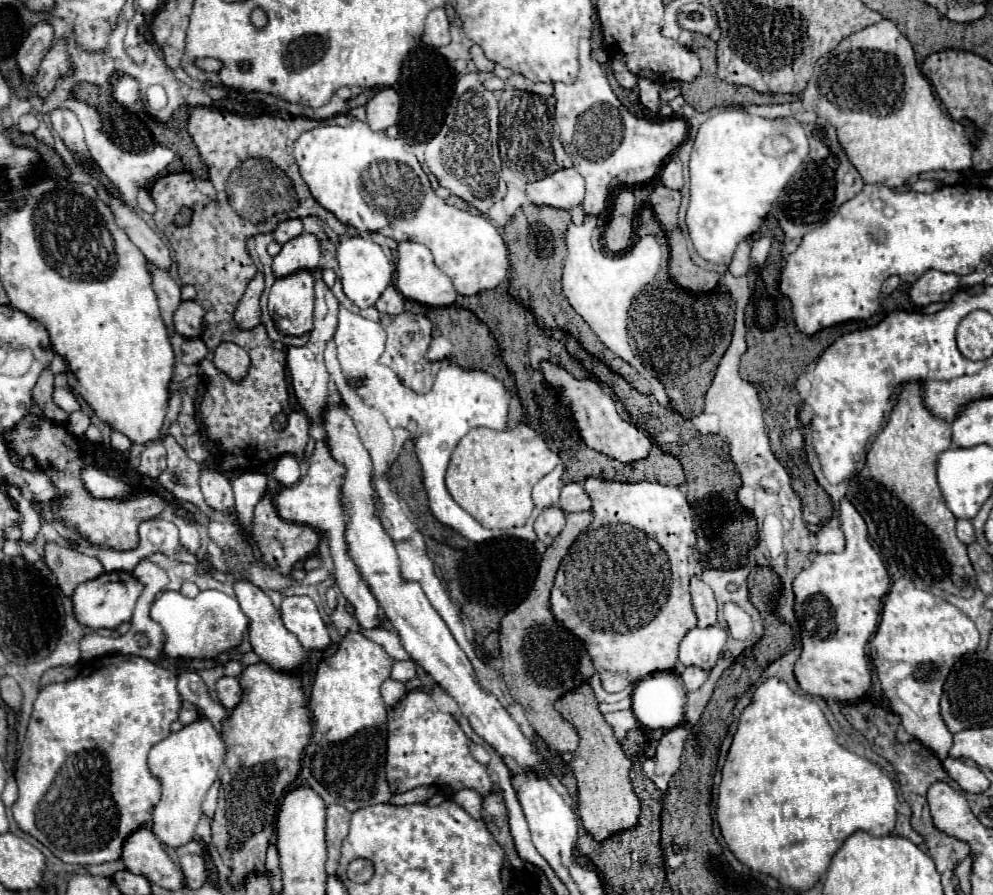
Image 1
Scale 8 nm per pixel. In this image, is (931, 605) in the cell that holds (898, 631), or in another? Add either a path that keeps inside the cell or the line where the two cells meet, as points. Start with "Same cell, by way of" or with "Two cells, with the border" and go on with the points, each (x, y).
Same cell, by way of (891, 624), (906, 611), (923, 596)

